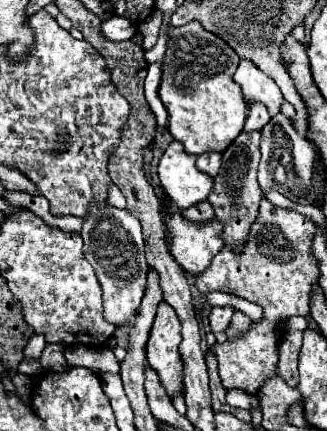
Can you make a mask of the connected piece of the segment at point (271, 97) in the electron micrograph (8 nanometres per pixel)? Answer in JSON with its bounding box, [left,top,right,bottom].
[234,60,284,114]

